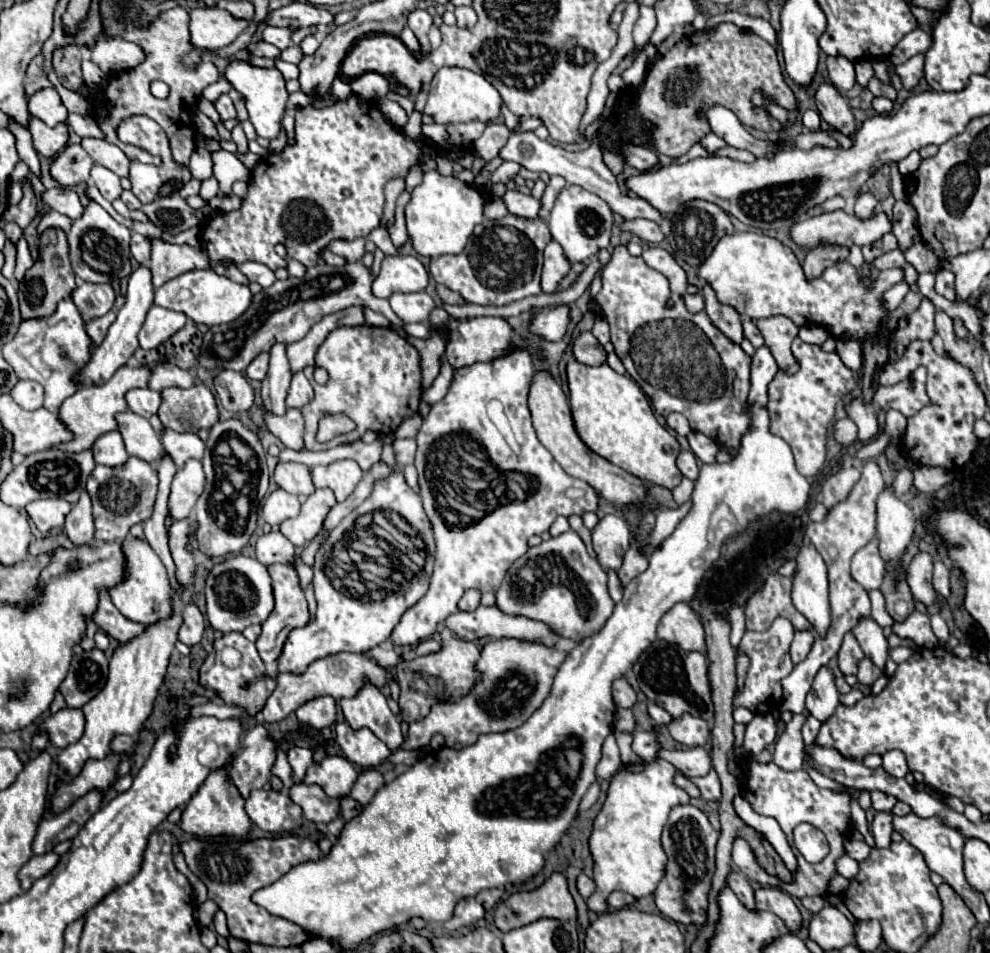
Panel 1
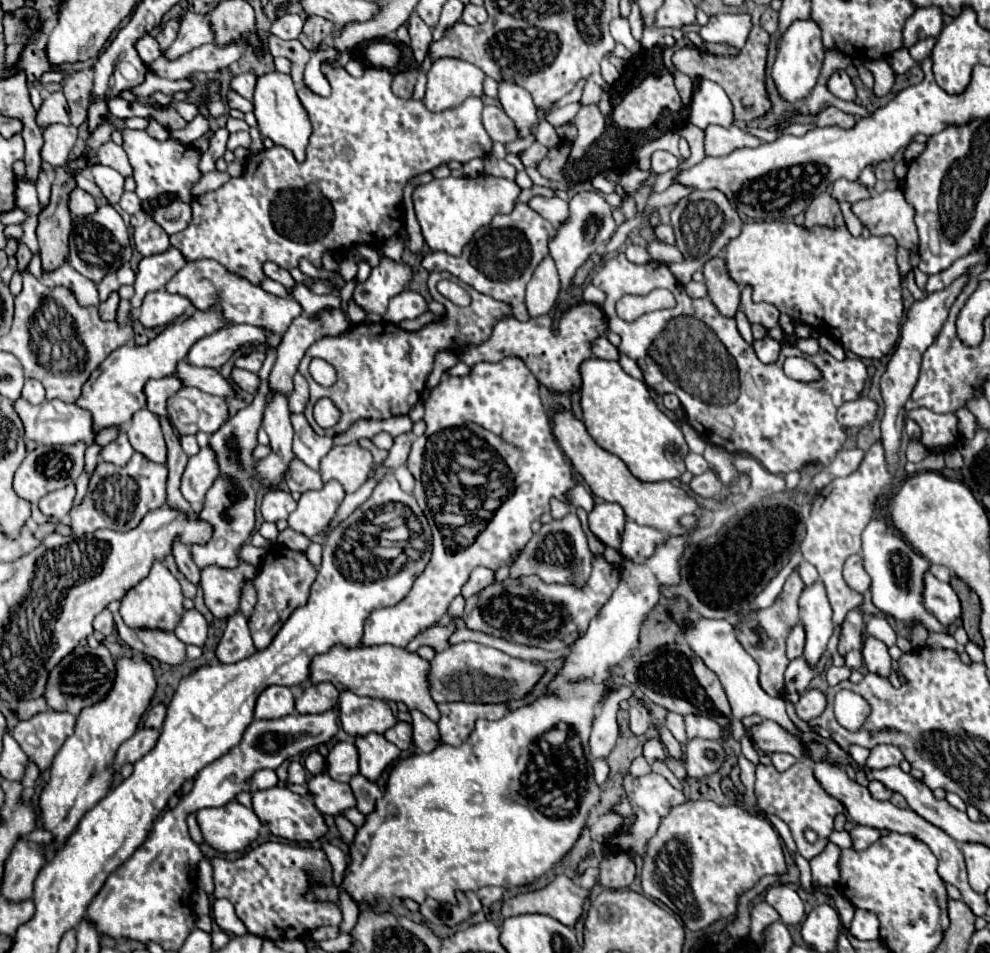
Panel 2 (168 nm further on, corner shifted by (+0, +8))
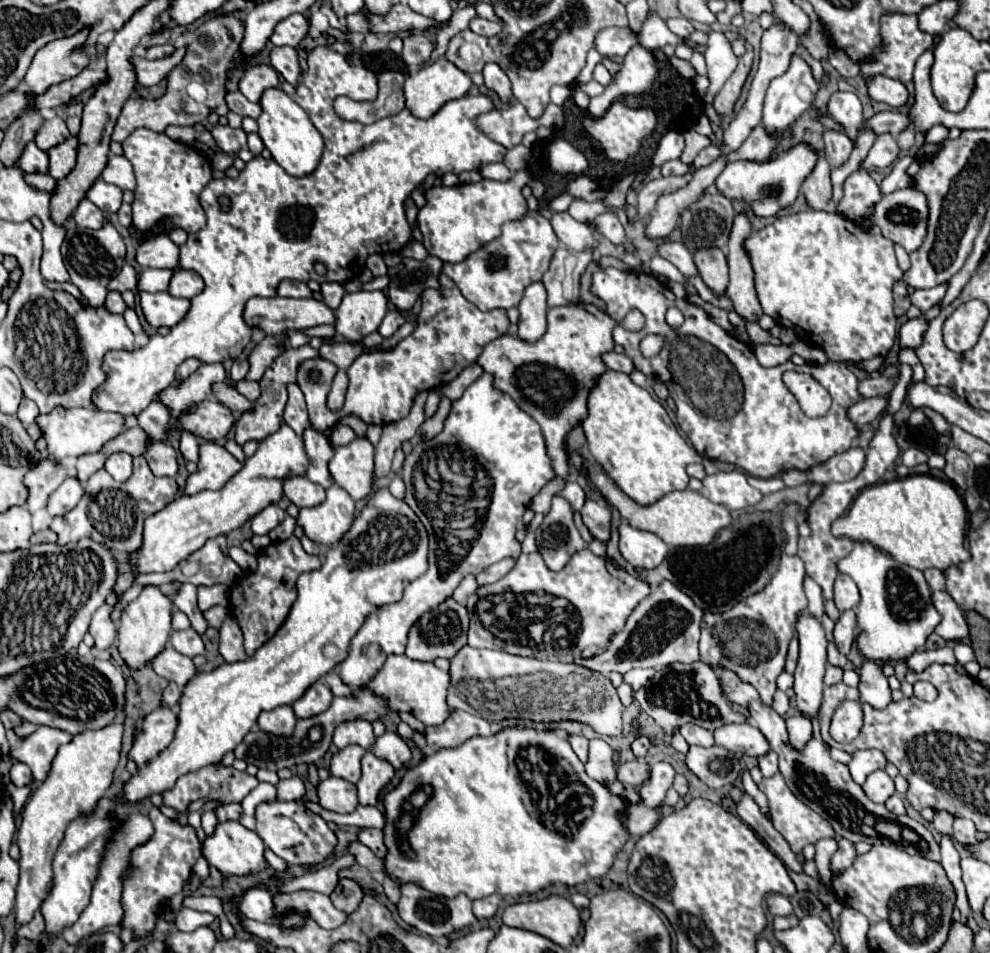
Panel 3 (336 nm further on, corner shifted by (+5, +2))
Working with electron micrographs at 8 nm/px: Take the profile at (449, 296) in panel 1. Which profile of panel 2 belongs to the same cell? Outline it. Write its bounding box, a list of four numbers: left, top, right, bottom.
[298,272,512,436]

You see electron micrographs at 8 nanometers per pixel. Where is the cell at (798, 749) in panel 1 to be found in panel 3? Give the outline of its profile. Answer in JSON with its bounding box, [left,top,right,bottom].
[759,750,779,776]

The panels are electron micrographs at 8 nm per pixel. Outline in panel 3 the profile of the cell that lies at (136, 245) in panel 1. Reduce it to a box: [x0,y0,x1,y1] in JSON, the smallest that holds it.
[137,234,179,268]

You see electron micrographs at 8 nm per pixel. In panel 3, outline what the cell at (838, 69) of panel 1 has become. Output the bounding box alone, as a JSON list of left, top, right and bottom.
[827,92,863,140]

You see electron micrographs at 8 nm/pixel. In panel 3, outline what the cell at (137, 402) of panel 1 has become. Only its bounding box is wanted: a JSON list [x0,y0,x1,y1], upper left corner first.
[157,364,225,420]

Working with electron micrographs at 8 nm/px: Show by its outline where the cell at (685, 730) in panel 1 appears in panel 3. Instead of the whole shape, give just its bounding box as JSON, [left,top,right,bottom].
[679,724,715,746]

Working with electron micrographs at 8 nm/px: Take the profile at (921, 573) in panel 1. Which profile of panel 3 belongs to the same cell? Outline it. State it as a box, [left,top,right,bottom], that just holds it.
[933,590,969,640]

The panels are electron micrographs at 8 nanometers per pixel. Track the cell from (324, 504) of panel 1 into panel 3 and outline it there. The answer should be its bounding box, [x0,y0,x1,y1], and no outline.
[297,484,355,544]

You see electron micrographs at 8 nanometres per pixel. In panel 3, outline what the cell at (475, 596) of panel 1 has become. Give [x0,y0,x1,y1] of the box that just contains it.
[477,558,515,586]

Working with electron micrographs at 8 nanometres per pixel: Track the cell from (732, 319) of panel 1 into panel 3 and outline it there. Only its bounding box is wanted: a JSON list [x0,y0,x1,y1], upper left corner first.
[695,248,729,296]

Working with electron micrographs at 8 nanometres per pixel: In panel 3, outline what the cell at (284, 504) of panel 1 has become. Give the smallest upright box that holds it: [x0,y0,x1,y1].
[251,504,287,534]

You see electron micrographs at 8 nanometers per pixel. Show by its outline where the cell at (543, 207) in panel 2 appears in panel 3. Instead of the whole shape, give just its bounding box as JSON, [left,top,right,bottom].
[551,212,597,250]

